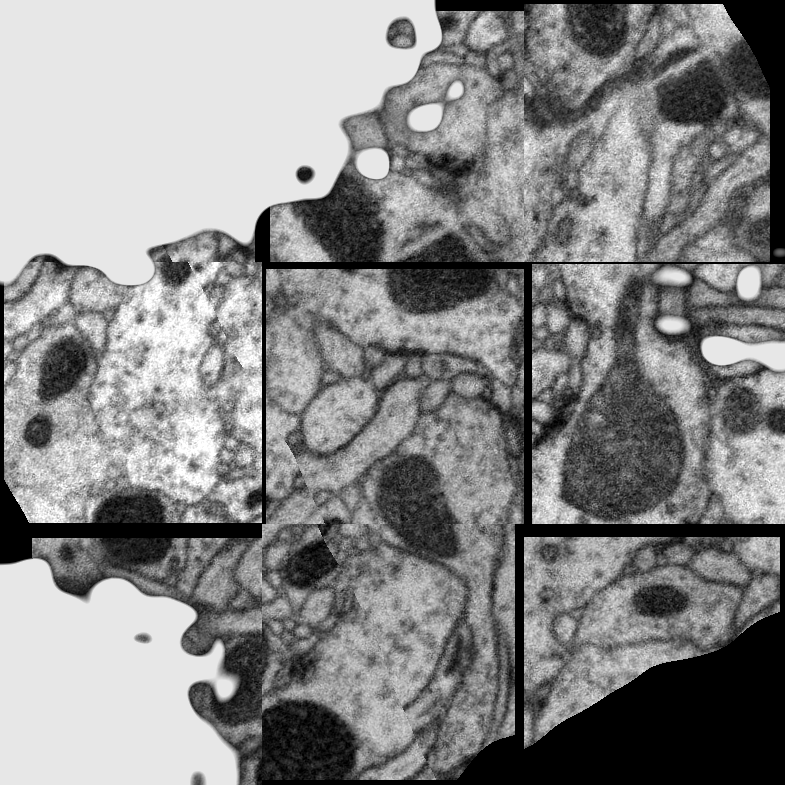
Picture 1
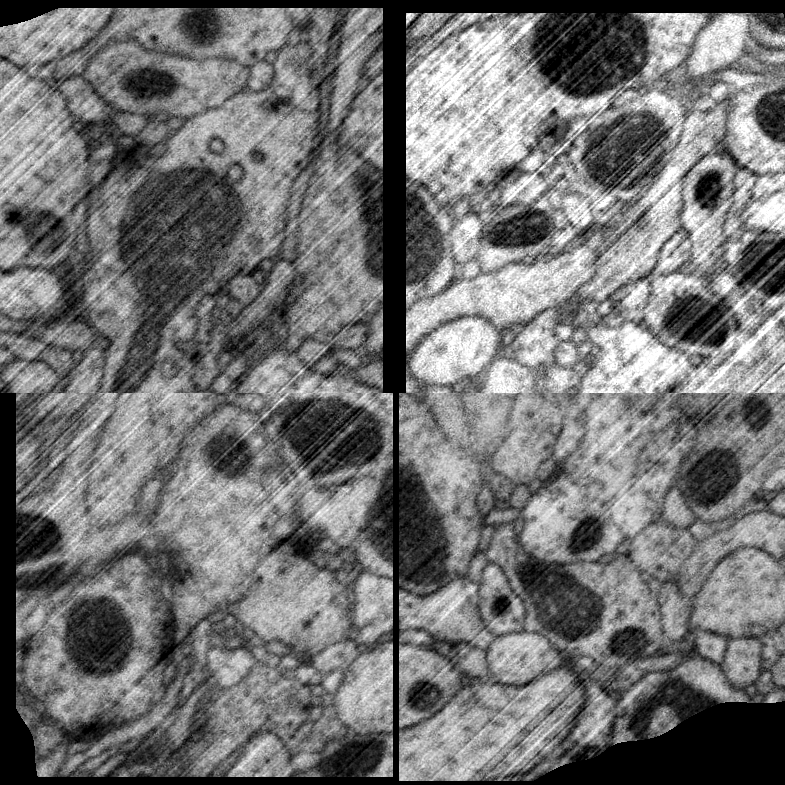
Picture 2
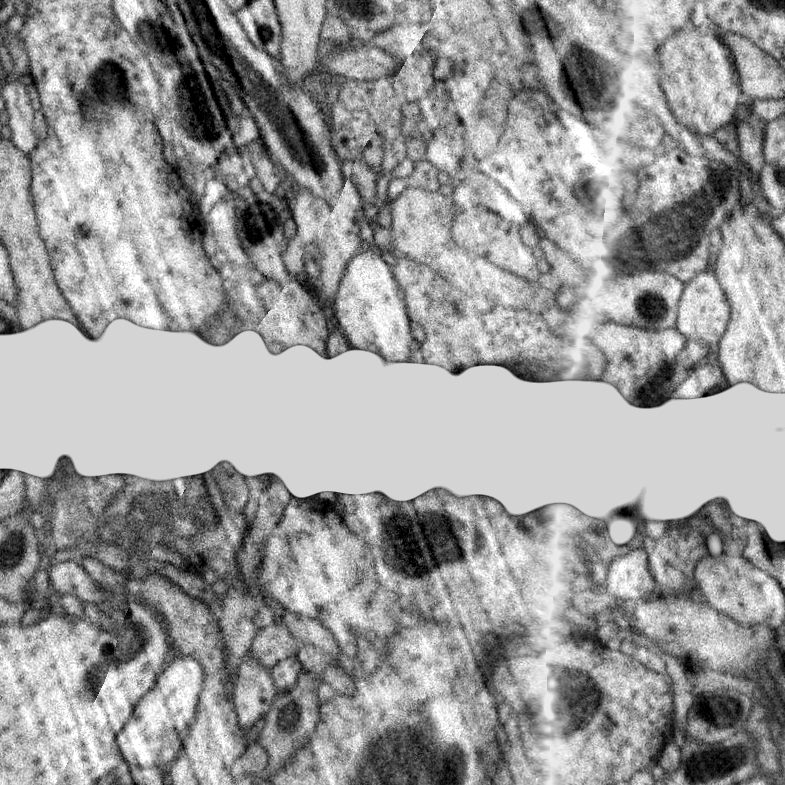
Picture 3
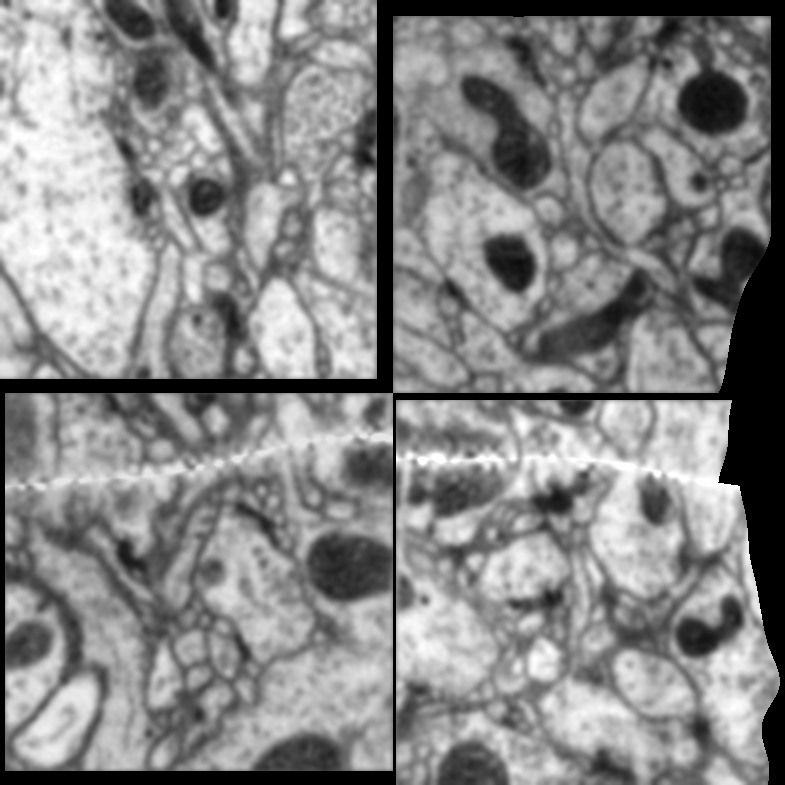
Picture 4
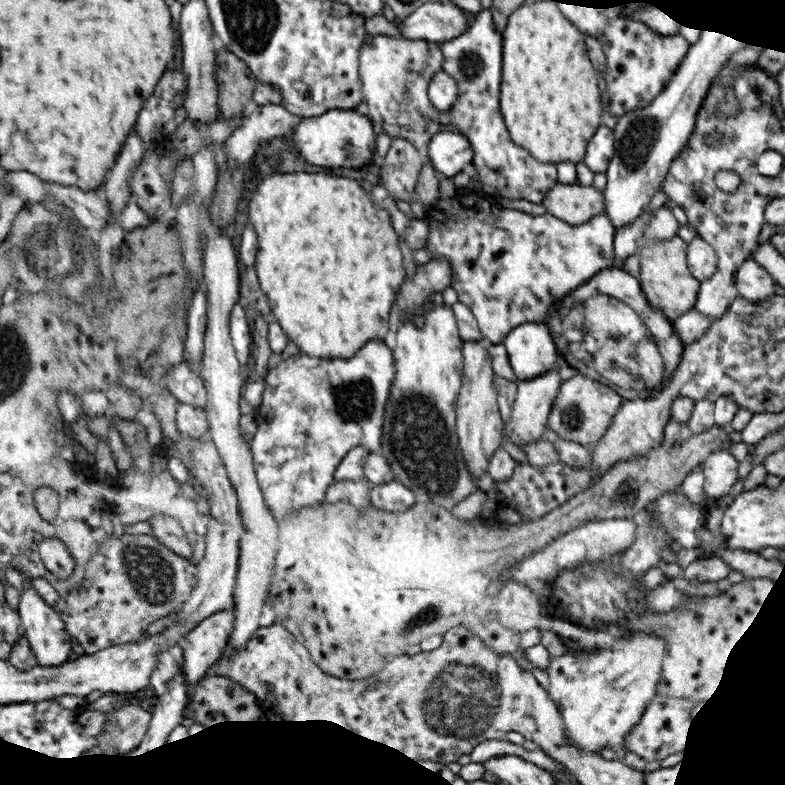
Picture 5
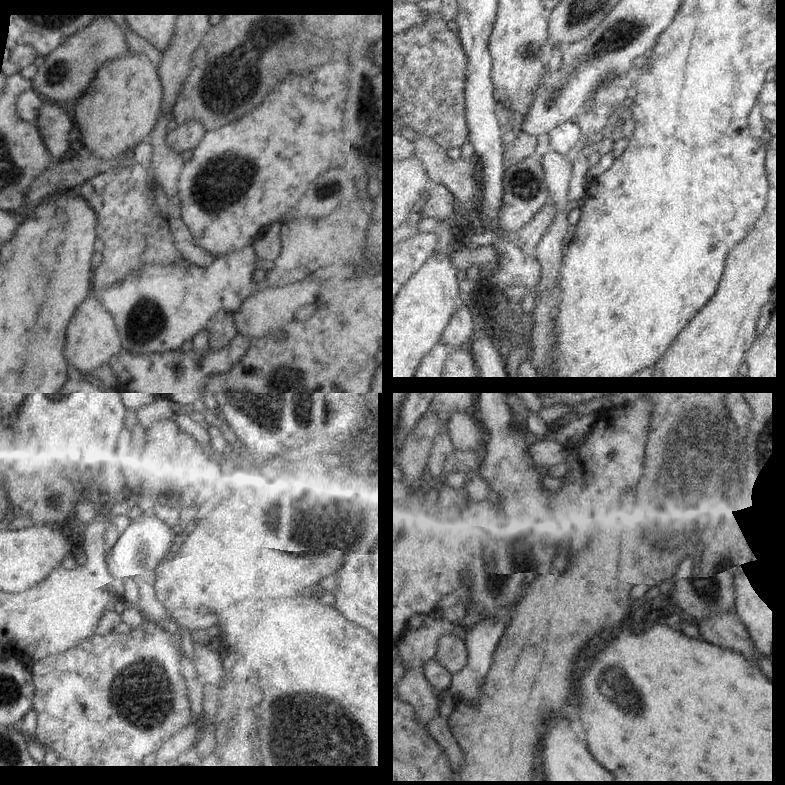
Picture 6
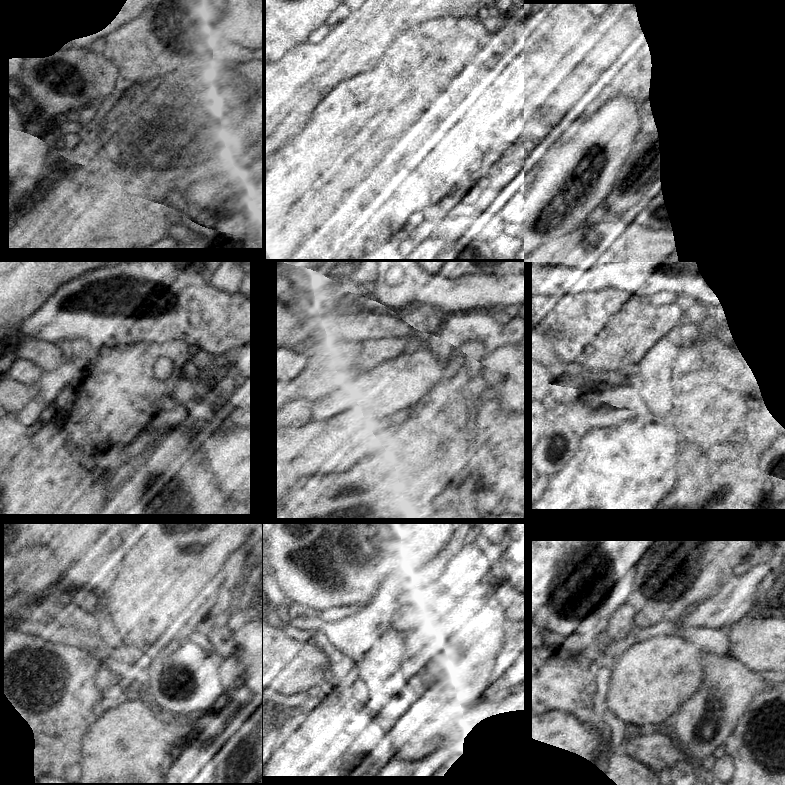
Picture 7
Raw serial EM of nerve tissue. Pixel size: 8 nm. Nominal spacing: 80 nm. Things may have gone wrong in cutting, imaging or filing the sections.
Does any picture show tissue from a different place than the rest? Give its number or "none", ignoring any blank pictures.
5

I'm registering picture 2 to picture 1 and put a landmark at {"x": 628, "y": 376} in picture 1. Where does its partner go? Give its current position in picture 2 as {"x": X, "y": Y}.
{"x": 153, "y": 300}

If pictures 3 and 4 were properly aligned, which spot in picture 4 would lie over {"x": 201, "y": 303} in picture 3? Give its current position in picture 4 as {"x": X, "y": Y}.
{"x": 131, "y": 272}

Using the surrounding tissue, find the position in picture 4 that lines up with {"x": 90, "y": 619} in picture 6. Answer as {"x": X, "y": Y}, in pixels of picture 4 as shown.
{"x": 541, "y": 721}

